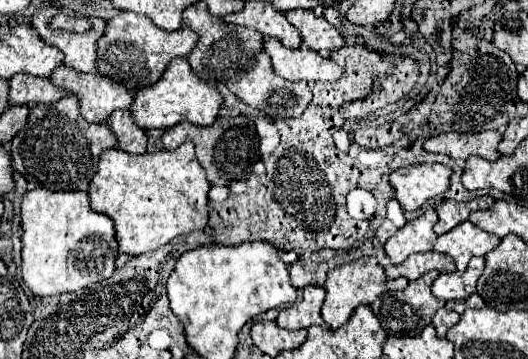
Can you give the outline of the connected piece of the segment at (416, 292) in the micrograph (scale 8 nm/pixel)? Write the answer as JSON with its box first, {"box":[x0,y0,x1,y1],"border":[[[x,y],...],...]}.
{"box":[370,271,444,337],"border":[[[430,271],[426,275],[422,275],[420,279],[408,283],[406,289],[402,291],[390,291],[390,293],[384,293],[382,297],[378,297],[370,307],[376,315],[376,319],[380,321],[382,329],[388,333],[388,335],[396,335],[396,337],[414,337],[418,333],[422,333],[422,329],[426,325],[430,325],[432,321],[432,315],[436,313],[438,307],[444,307],[444,301],[442,299],[436,299],[432,293],[430,293],[430,285],[432,281],[438,277],[438,273]]]}

